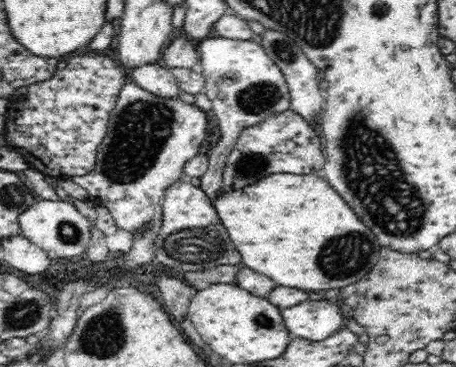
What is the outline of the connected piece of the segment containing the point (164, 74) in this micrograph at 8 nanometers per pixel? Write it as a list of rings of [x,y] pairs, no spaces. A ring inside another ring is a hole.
[[[162,63],[137,67],[131,76],[142,89],[161,98],[178,99],[182,92],[170,68]]]

